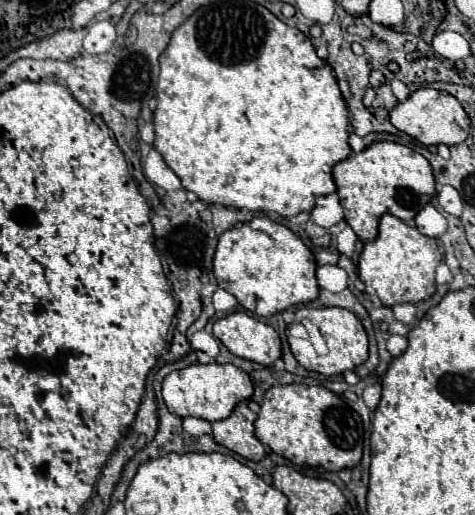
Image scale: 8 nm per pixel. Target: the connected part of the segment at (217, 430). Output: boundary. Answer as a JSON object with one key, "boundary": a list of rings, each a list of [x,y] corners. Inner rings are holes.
{"boundary":[[[240,403],[230,417],[212,423],[212,437],[230,451],[250,461],[260,461],[266,457],[266,449],[254,435],[254,421],[256,413],[252,413],[246,403]]]}

